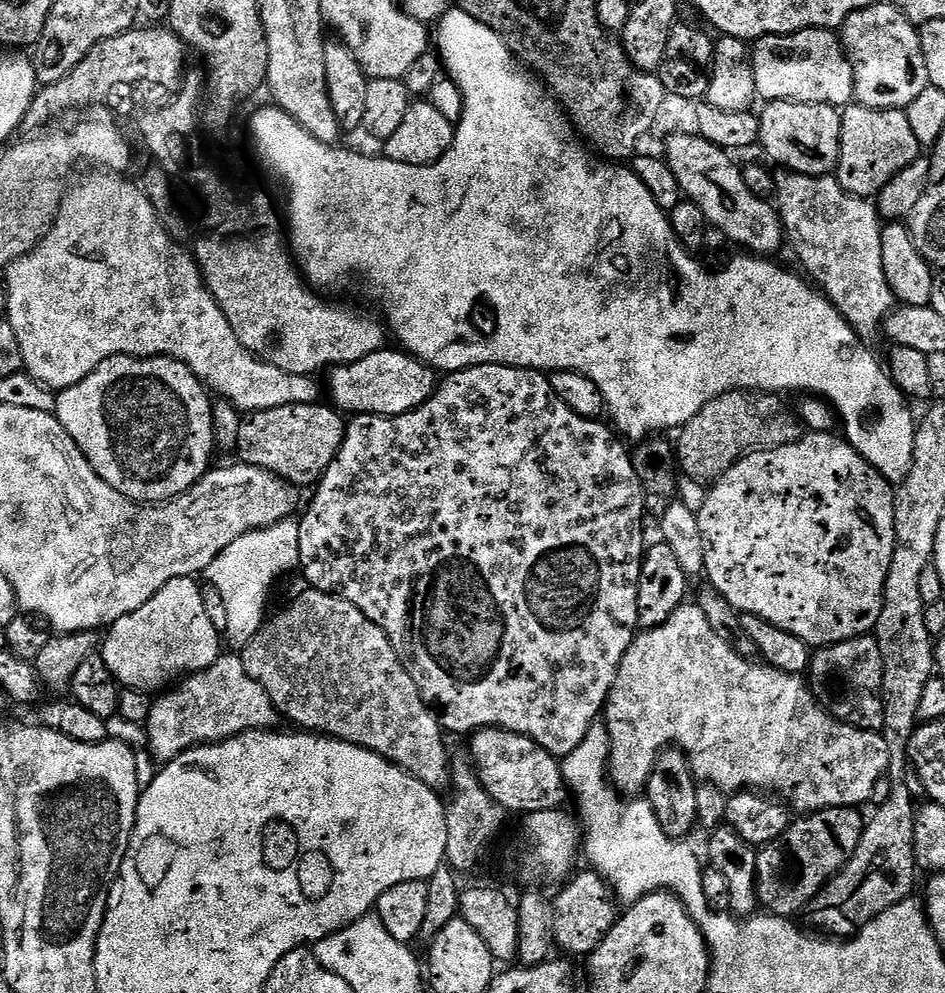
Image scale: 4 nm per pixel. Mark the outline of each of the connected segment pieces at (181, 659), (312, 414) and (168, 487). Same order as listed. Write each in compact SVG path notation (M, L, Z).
M191 576L166 582L146 606L118 618L107 629L102 655L124 688L156 694L193 672L206 670L221 656L222 633L210 623L202 606L201 585L196 582Z
M291 404L247 413L240 421L235 455L250 467L272 472L293 486L315 485L330 462L334 462L346 427L345 417L325 404Z
M115 356L106 362L102 362L82 382L63 389L56 396L56 409L54 415L60 420L61 426L70 434L70 438L82 450L84 457L90 462L90 466L107 482L111 488L118 490L128 500L137 502L167 502L175 500L184 492L189 492L203 476L208 475L210 465L213 463L215 436L212 433L212 408L213 401L208 400L209 393L200 380L187 366L177 360L171 360L168 356L154 356L151 358L137 358L135 356Z

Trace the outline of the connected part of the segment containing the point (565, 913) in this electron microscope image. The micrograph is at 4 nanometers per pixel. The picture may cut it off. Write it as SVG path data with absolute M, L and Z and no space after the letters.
M595 870L577 871L567 881L568 888L561 890L552 900L552 939L555 947L564 952L573 952L581 958L587 957L606 938L606 934L616 924L618 901L612 885Z

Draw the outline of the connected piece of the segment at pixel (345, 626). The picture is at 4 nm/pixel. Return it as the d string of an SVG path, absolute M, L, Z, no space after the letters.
M307 591L302 593L289 608L282 609L273 620L271 617L261 626L258 634L254 634L254 638L250 638L250 642L242 650L246 674L250 674L250 678L254 678L254 682L258 682L258 686L262 686L262 690L266 690L266 694L270 698L270 702L276 707L277 713L283 719L285 716L286 719L293 720L296 723L293 725L297 729L307 730L322 736L330 736L334 740L341 740L347 744L370 750L382 757L383 760L389 760L390 763L398 765L400 769L408 772L414 778L418 778L426 786L437 790L443 789L442 786L445 787L449 783L450 769L450 753L448 754L448 748L444 745L446 733L441 728L436 713L421 698L418 686L414 686L414 678L410 678L406 666L402 666L402 662L392 645L392 640L379 624L370 622L370 618L366 618L366 614L362 614L362 610L358 610L358 606L346 602L340 596L331 596L328 592Z

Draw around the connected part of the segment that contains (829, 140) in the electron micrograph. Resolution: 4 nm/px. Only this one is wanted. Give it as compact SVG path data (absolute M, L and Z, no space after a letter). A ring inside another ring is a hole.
M774 100L763 105L764 112L759 113L759 147L773 160L773 165L781 164L781 169L800 172L804 176L826 176L835 169L840 161L840 117L837 109L825 104L799 104L789 100Z

